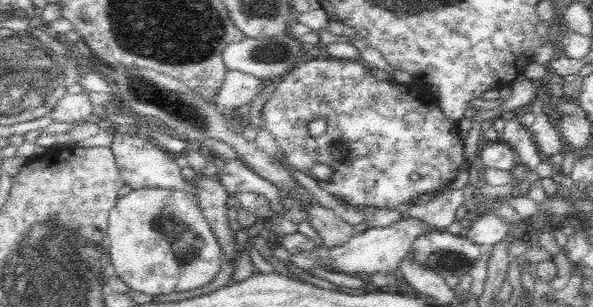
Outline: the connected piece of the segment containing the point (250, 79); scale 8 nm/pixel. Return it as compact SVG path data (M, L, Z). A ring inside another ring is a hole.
M229 70L213 101L220 109L241 107L245 103L251 103L266 85L267 81L254 75Z

